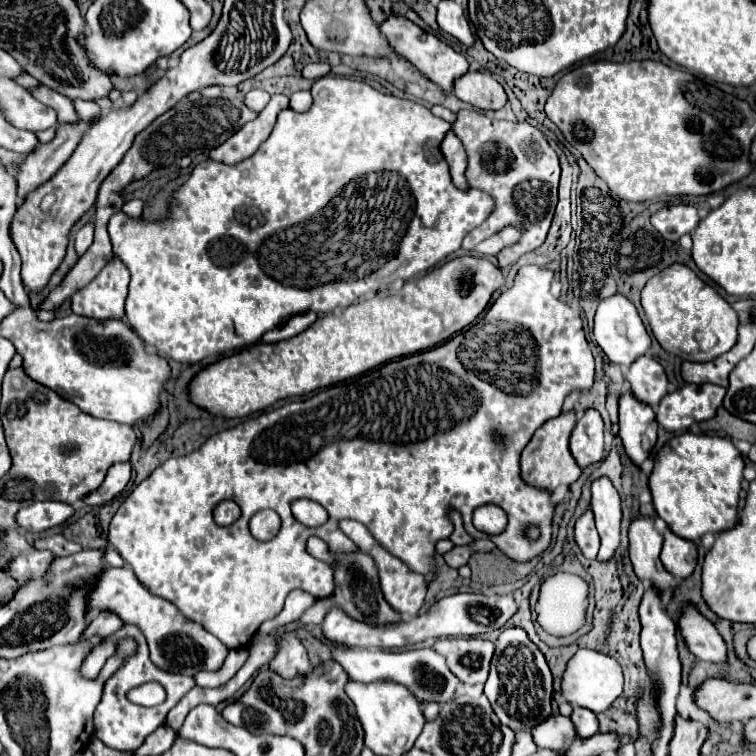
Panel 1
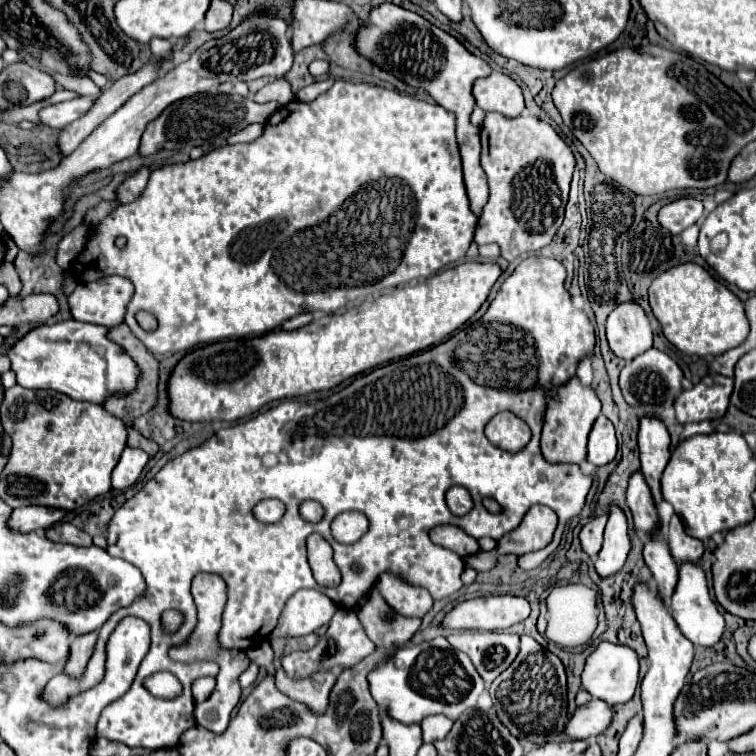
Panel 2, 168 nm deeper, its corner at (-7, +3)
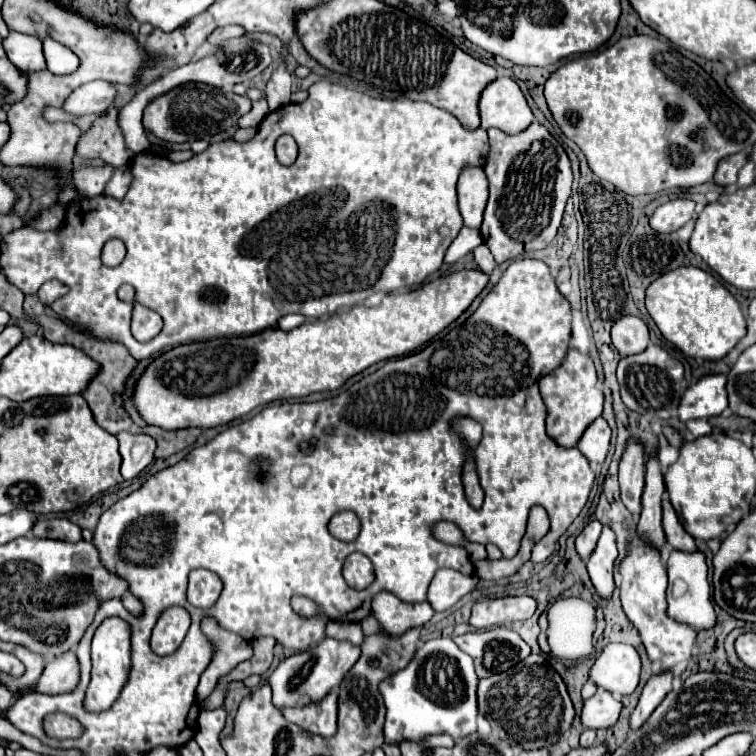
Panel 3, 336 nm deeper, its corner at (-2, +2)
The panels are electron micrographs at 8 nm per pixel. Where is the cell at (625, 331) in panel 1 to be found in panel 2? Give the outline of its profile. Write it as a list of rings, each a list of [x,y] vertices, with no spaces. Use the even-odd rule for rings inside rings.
[[[636,301],[616,305],[606,321],[606,339],[616,357],[630,363],[652,347],[652,329],[644,309]]]

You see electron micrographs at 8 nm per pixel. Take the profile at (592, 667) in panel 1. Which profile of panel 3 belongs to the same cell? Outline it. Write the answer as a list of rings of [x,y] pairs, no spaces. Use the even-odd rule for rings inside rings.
[[[607,644],[591,668],[591,680],[615,696],[631,694],[639,684],[641,658],[631,644]]]

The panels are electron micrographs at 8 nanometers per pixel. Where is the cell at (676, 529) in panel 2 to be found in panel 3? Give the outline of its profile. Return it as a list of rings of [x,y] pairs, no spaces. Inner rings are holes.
[[[665,492],[665,496],[663,496],[663,530],[665,530],[665,536],[667,536],[669,544],[671,544],[675,550],[683,550],[683,552],[697,550],[693,536],[689,536],[689,534],[685,532],[679,516],[677,516],[677,512],[673,510],[667,492]]]

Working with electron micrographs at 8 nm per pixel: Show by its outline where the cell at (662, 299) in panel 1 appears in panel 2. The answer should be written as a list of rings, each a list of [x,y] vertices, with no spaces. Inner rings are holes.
[[[682,263],[652,281],[650,307],[662,325],[664,337],[686,355],[722,355],[748,337],[748,319],[742,301],[696,263]]]

